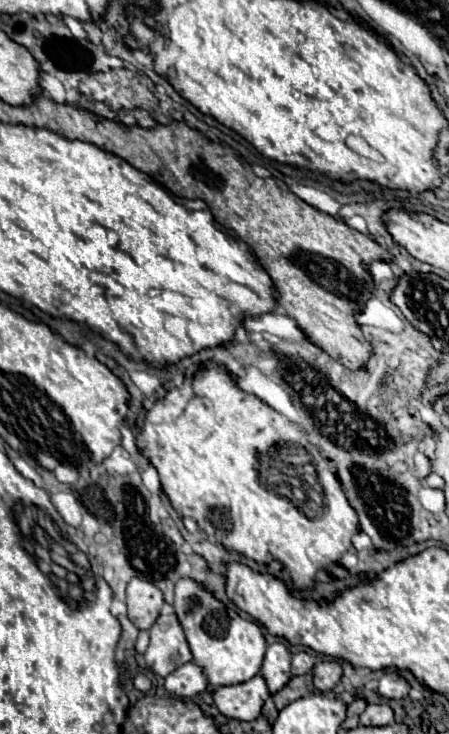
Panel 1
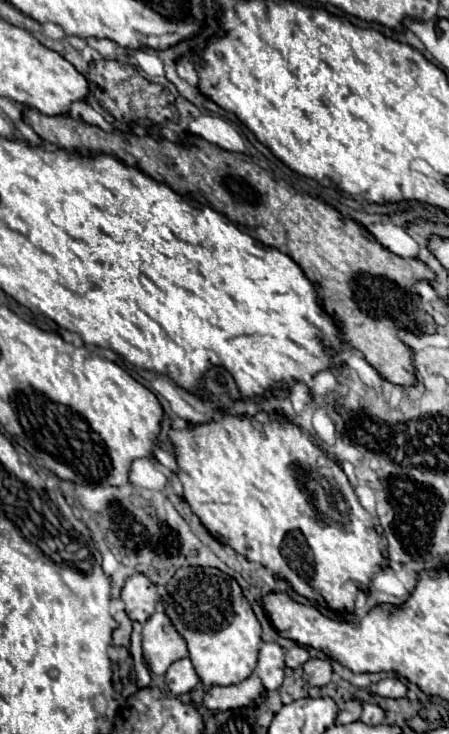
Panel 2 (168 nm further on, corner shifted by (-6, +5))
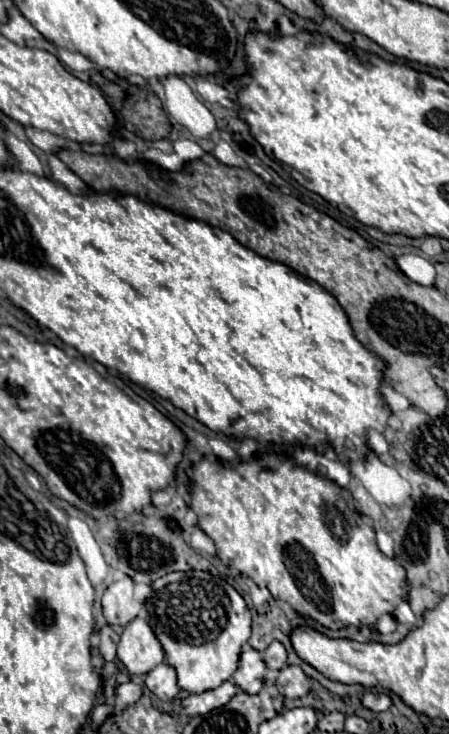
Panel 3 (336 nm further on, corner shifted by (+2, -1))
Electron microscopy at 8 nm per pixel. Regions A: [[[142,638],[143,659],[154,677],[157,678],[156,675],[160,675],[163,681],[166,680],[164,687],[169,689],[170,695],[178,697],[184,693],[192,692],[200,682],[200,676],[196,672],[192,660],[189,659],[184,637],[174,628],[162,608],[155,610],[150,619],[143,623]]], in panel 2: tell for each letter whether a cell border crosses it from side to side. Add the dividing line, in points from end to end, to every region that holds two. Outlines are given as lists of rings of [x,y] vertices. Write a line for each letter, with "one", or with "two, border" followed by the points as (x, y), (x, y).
A: two, border (188, 657), (185, 656), (177, 659), (165, 671), (163, 678)

